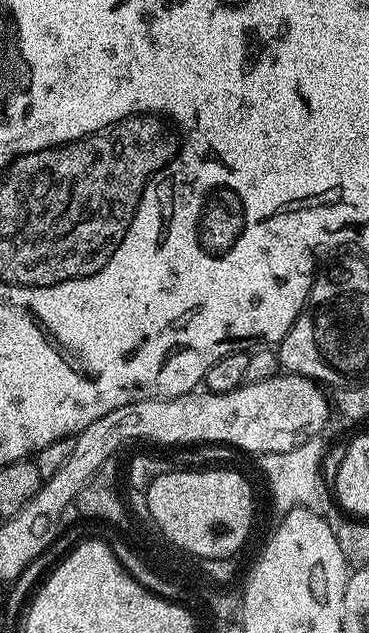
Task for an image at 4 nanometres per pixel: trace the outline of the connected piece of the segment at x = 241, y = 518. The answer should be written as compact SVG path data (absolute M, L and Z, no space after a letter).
M168 469L165 470L162 477L158 477L158 481L150 484L146 494L155 529L168 531L168 536L171 539L178 540L178 543L184 547L192 547L196 553L201 555L217 555L219 559L235 556L235 551L247 541L248 534L252 531L252 491L250 488L244 487L244 479L236 471L172 471L172 469Z

